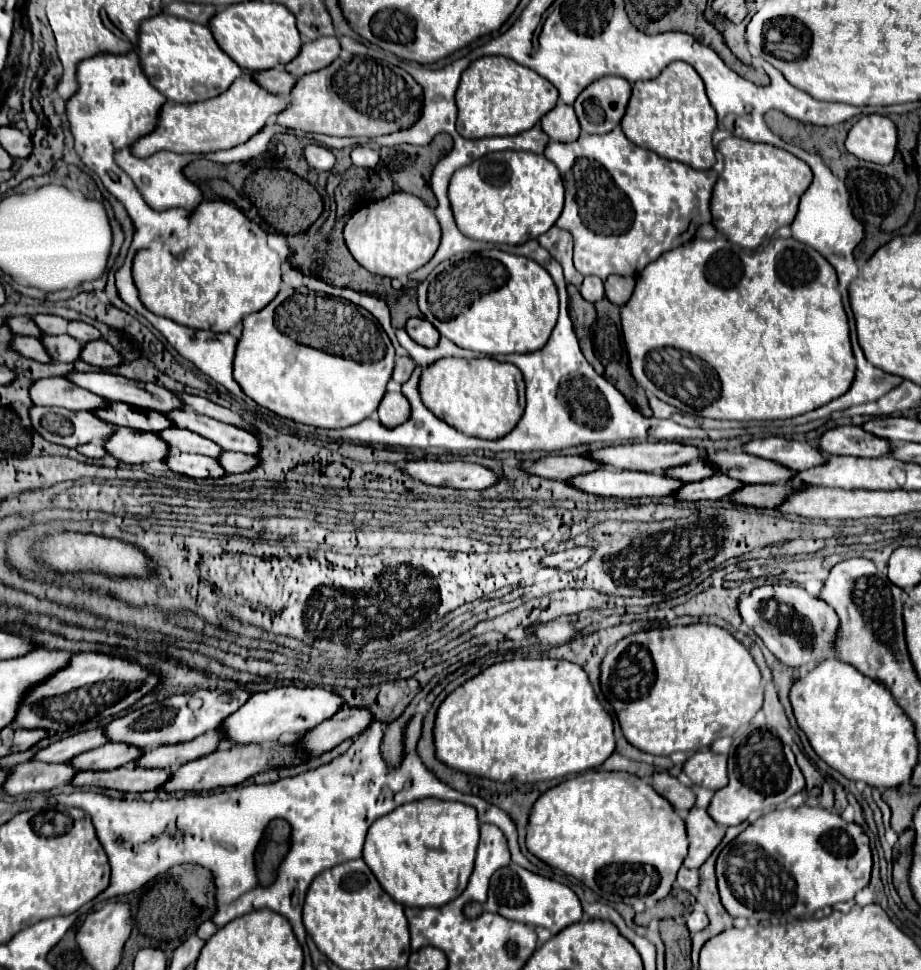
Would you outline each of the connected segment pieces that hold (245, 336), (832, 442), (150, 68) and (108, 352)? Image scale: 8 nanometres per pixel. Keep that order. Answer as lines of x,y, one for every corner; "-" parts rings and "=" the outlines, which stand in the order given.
284,288
264,310
244,318
244,330
234,358
234,378
242,390
278,416
318,428
346,428
374,414
392,378
394,348
388,348
382,360
364,364
302,346
274,326
274,314
280,304
284,304
=
838,426
828,430
820,438
820,448
826,454
836,456
856,456
856,458
880,458
892,454
892,442
884,442
860,426
=
158,14
150,20
144,20
140,26
138,48
142,68
152,86
156,86
168,100
178,104
216,98
228,90
236,78
242,76
242,68
224,50
220,50
216,38
212,38
212,30
184,18
=
96,340
96,342
88,342
82,350
80,356
84,362
100,368
100,370
110,370
114,366
124,364
124,358
120,356
120,352
116,348
112,348
106,340

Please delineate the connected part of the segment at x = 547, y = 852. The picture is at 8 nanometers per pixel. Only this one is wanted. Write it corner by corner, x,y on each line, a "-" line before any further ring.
590,770
586,774
580,774
576,778
564,780
562,784
550,788
548,792
544,792
536,804
532,806
532,814
530,814
530,824
528,824
528,836
526,836
526,846
528,850
538,856
540,860
544,860
546,864
550,864
552,868
560,868
562,872
574,876
576,880
584,882
588,888
592,888
600,898
604,898
606,902
624,902
634,906
636,902
644,902
646,908
652,908
658,900
666,898
676,882
676,874
684,864
684,856
688,856
688,834
686,834
686,822
684,818
680,818
674,810
674,806
670,802
666,802
666,798
662,798
648,782
644,782
642,778
628,774
628,772
602,772
602,770

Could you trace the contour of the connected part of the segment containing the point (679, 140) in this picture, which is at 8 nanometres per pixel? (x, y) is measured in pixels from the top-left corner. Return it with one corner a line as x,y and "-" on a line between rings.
672,62
658,78
632,84
632,98
620,126
630,142
662,158
678,160
696,170
710,170
716,164
716,146
712,142
718,126
716,110
706,96
702,78
686,62

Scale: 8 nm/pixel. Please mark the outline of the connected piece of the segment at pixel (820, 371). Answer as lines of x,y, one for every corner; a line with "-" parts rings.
694,238
684,246
678,246
676,250
662,254
656,262
650,262
644,268
644,272
636,278
634,294
622,306
622,334
630,358
630,370
638,386
642,386
648,394
654,394
660,400
668,402
670,406
704,418
712,418
712,414
728,414
728,418
716,420
794,418
812,412
816,410
816,406
824,406
824,402
832,402
832,398
844,394
844,390
848,390
848,382
852,382
852,378
856,376
856,362
850,344
850,326
838,290
838,274
820,252
794,238
774,238
762,252
746,252
730,240

